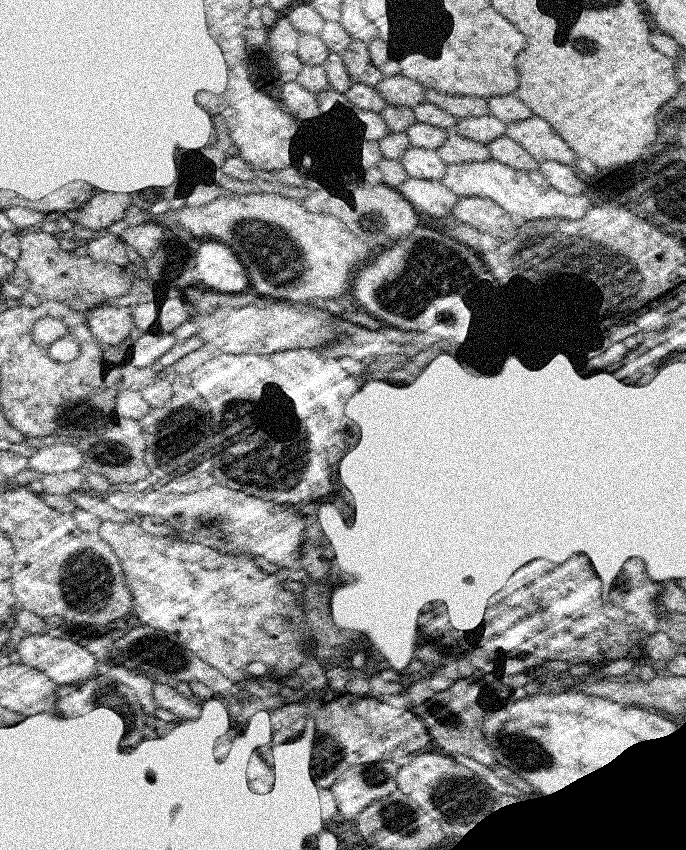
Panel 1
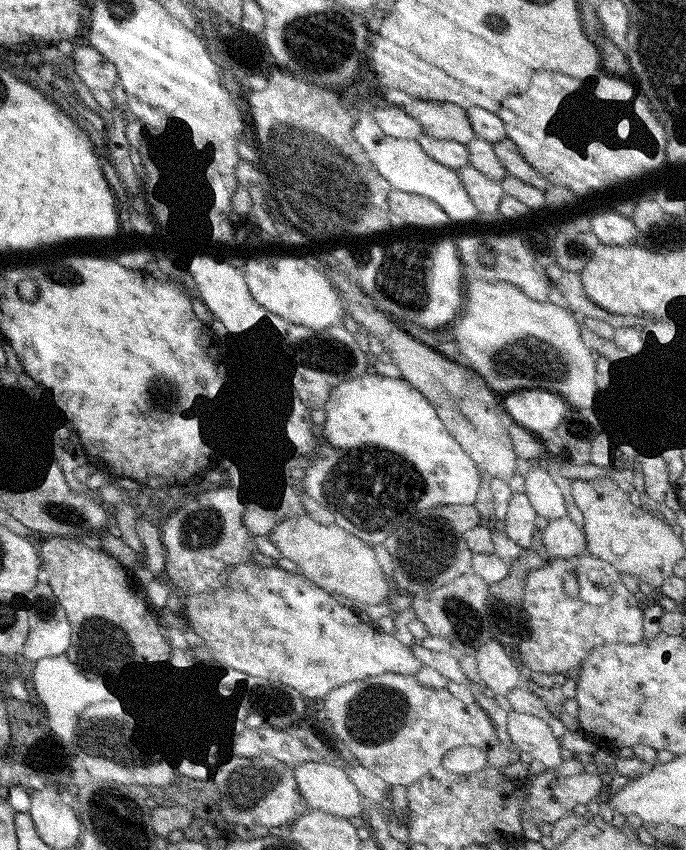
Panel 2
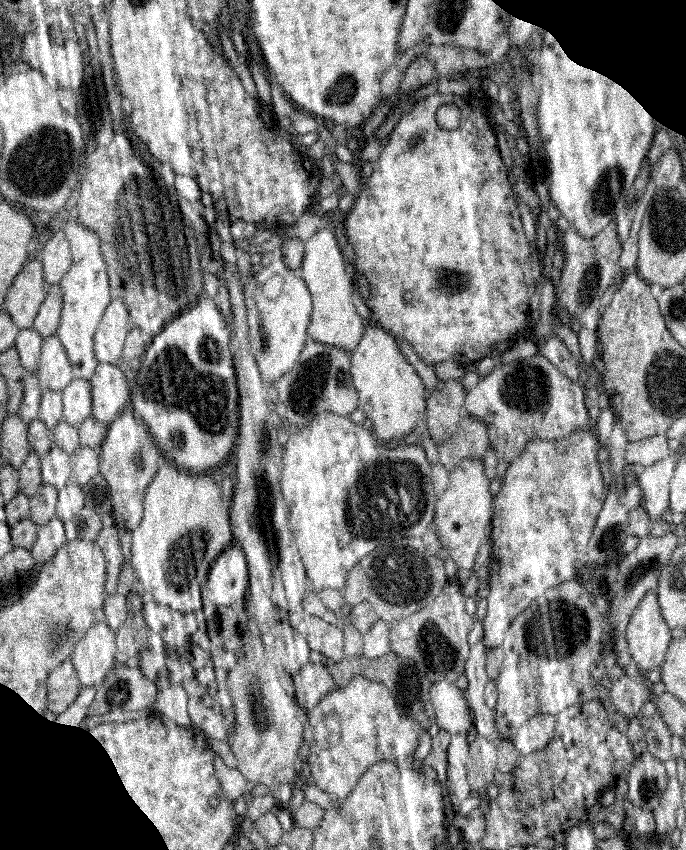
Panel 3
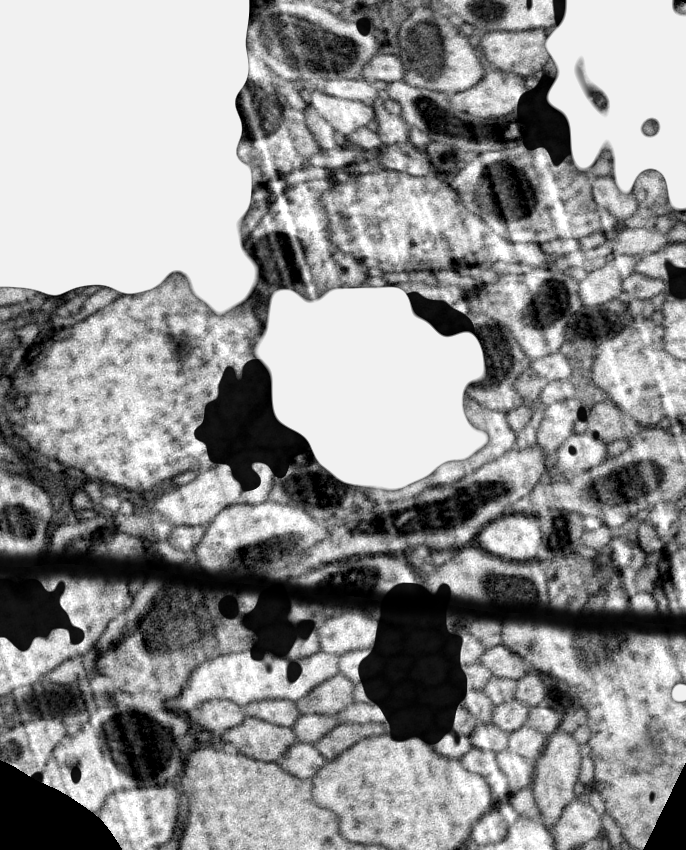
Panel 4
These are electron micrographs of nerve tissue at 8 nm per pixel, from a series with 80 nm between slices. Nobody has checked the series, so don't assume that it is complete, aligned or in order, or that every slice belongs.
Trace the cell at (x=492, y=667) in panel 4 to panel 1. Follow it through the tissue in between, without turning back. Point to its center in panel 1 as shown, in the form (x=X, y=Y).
(x=303, y=104)

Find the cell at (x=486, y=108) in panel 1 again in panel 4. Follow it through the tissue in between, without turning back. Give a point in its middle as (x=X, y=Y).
(x=342, y=736)

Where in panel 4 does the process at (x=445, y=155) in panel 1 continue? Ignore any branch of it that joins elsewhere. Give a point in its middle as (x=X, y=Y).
(x=333, y=694)

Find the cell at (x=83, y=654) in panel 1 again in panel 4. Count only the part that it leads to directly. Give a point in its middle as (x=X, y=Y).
(x=497, y=93)

